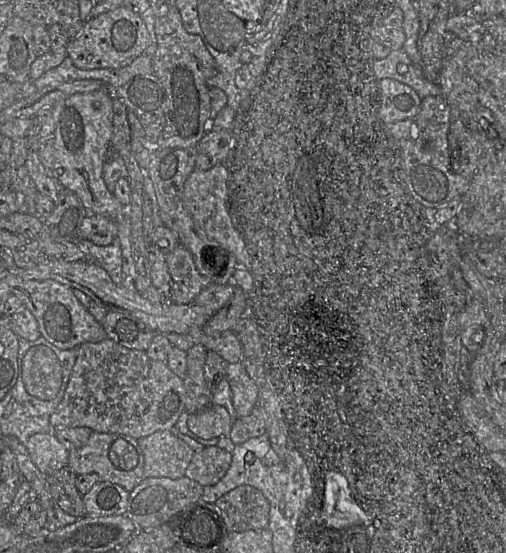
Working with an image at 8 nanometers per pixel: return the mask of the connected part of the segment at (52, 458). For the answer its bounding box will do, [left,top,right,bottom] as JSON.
[25,431,68,476]

